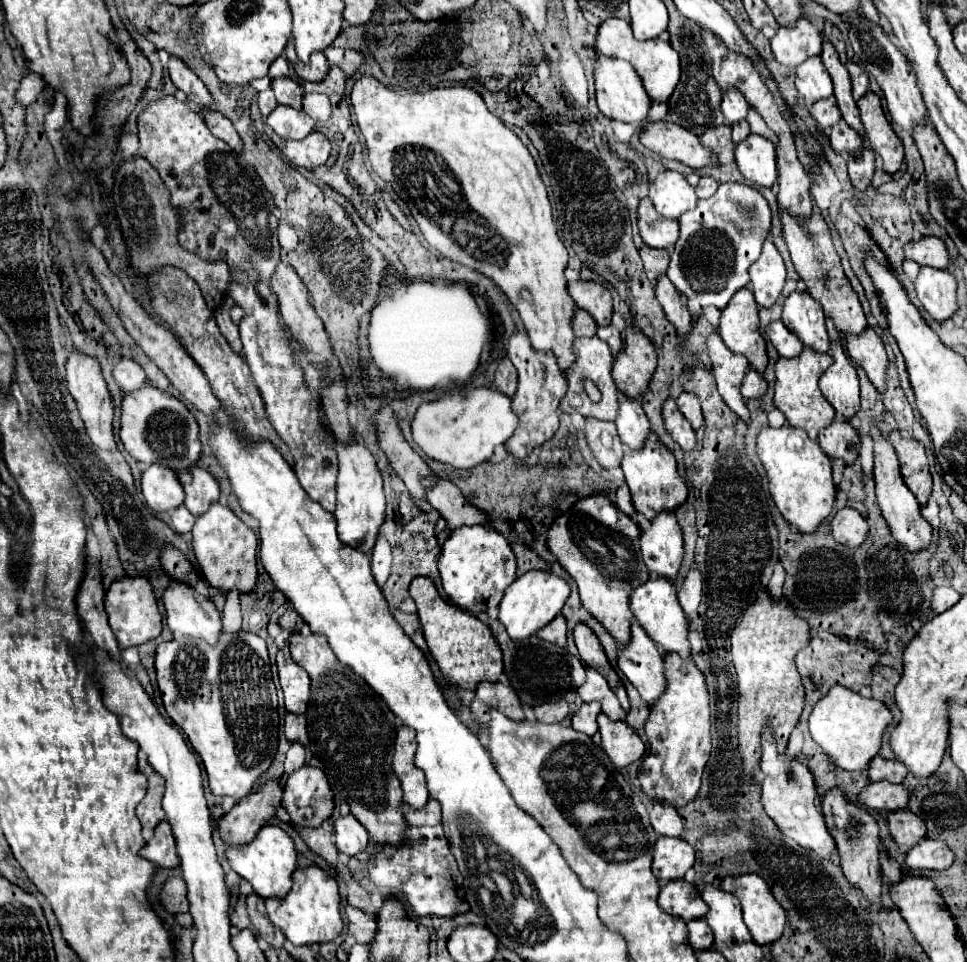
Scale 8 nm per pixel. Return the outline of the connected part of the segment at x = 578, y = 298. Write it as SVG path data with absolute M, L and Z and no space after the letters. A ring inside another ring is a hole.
M569 282L567 284L569 294L573 298L573 302L587 310L597 326L609 326L611 324L611 314L613 314L613 304L611 304L611 294L605 286L601 286L599 282Z

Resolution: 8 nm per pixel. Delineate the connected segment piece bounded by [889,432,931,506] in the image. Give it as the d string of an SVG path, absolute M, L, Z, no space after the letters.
M891 432L889 440L897 452L901 474L907 488L915 494L919 504L925 506L931 494L931 474L929 474L929 464L923 444L917 440L905 440L899 436L899 432Z

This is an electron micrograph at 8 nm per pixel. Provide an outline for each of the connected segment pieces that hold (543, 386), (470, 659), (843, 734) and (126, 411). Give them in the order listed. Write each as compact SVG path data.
M515 328L513 336L509 338L507 356L519 374L519 386L517 386L517 392L515 392L513 404L511 404L513 412L519 416L519 424L517 424L513 436L505 442L505 446L507 446L507 452L511 452L513 456L525 458L535 446L549 440L555 434L555 430L559 428L559 416L555 414L555 410L559 406L559 400L567 392L567 378L561 372L561 368L557 366L553 352L535 350L523 328Z
M417 576L417 580L413 580L413 584L409 586L409 592L417 604L417 614L423 626L423 636L427 640L429 652L441 674L449 682L459 688L475 690L481 680L499 680L503 672L501 650L487 624L483 624L473 614L461 612L461 608L445 602L439 596L435 584L425 576Z
M835 686L813 706L809 714L809 732L837 768L865 770L869 760L879 752L883 732L891 720L893 716L881 700L863 698L847 688Z
M143 384L133 392L125 392L121 402L119 438L125 450L137 462L153 464L141 476L141 490L147 500L147 506L153 512L169 512L181 506L185 500L185 492L173 470L191 468L201 454L199 428L185 404L169 392L153 388L151 384Z

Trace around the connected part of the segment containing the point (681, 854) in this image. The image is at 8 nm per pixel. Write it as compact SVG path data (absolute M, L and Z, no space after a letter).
M659 838L653 848L653 874L659 880L677 880L695 862L695 850L681 838Z

